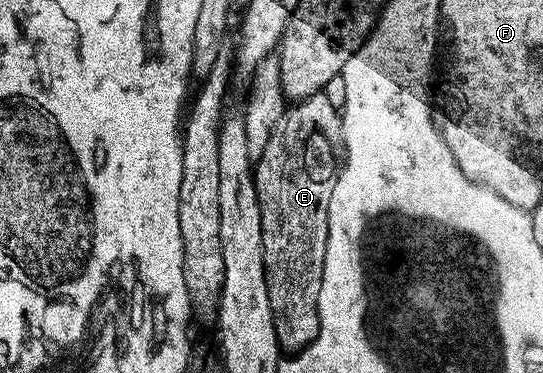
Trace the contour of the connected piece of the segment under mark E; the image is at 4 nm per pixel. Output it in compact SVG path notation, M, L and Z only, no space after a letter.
M320 91L287 107L283 116L275 123L264 152L252 168L260 206L262 261L266 271L268 302L272 306L279 349L290 354L297 354L307 348L320 330L318 299L324 291L326 275L328 202L332 198L334 183L344 160L340 108L326 95L325 91Z

